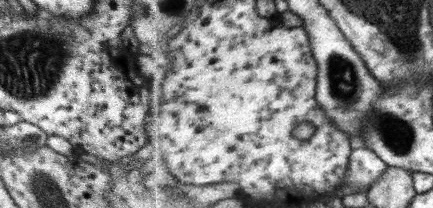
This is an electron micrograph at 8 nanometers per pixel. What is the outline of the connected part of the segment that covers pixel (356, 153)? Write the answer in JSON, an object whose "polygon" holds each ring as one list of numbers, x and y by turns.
{"polygon":[[371,148,354,149,350,157,350,171,342,185,352,183,358,187,358,192,367,192,387,168,385,160]]}

